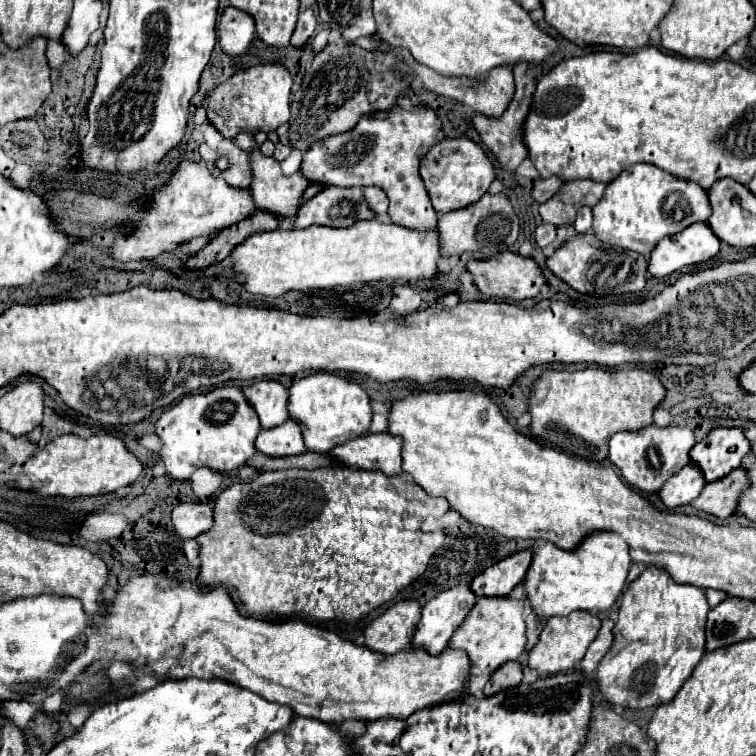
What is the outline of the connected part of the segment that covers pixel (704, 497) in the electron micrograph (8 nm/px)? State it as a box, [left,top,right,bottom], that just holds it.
[692,468,748,520]

